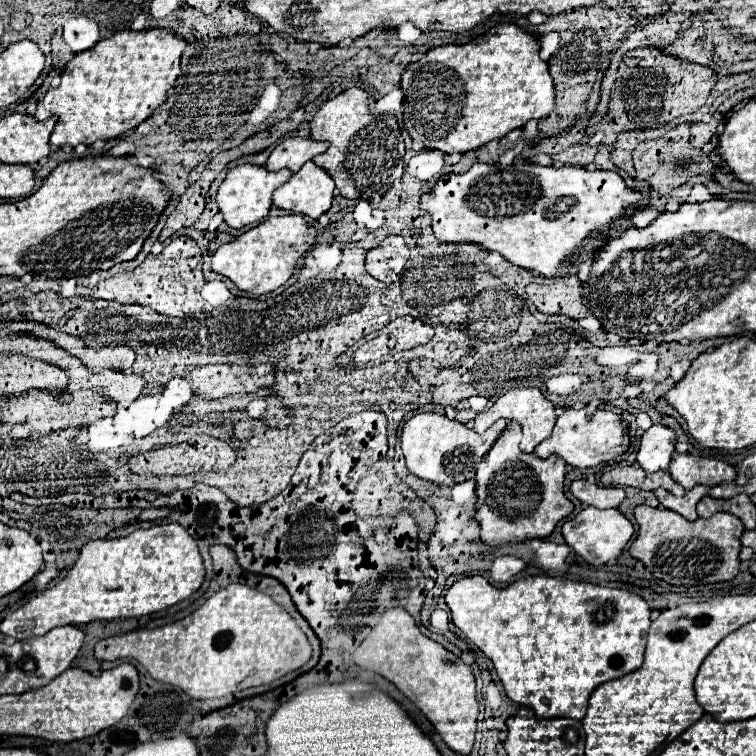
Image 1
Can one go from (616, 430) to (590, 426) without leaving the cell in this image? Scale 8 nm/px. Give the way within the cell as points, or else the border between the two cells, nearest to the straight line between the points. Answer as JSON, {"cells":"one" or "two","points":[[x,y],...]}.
{"cells":"one","points":[[603,431]]}

